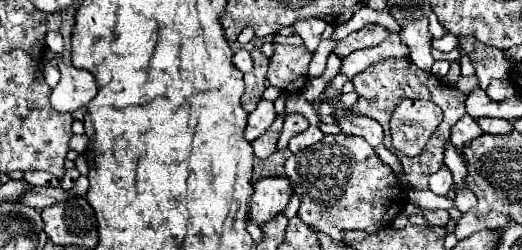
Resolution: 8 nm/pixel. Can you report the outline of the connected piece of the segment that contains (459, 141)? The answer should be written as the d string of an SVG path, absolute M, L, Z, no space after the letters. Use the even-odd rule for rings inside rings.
M463 115L453 127L451 127L451 143L461 151L461 145L465 145L467 141L471 141L471 139L475 139L475 137L479 137L479 135L483 135L483 131L481 131L481 127L477 125L477 121L473 119L473 117L469 117L469 115Z

